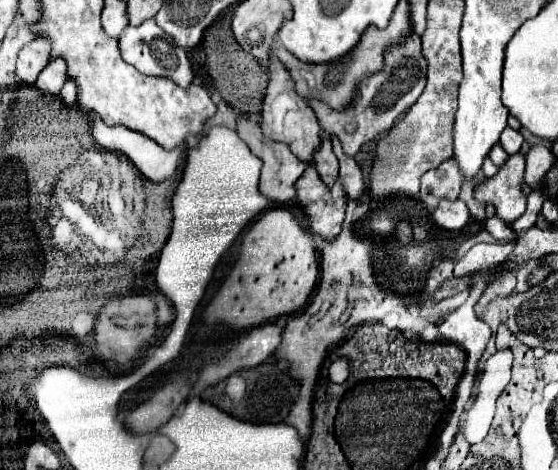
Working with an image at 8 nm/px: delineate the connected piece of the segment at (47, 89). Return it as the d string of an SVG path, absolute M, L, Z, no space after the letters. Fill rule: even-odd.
M52 59L46 69L38 75L36 79L36 87L42 89L44 93L60 93L62 85L66 83L68 71L66 71L66 63L64 59Z

